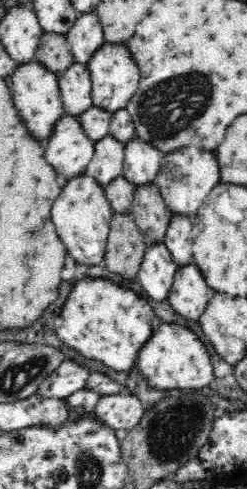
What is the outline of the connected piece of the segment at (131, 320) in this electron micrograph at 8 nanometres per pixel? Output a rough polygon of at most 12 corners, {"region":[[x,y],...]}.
{"region":[[85,279],[55,319],[59,341],[115,372],[156,333],[152,305]]}

